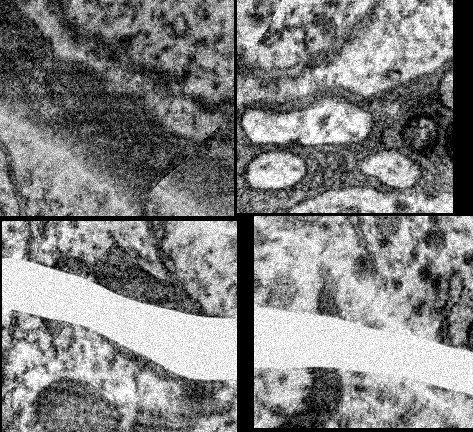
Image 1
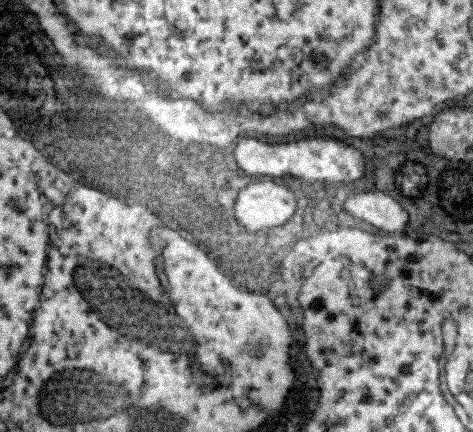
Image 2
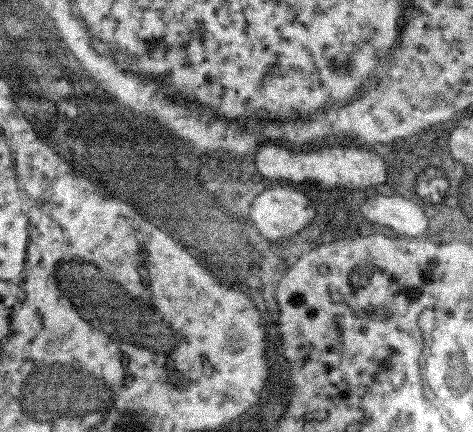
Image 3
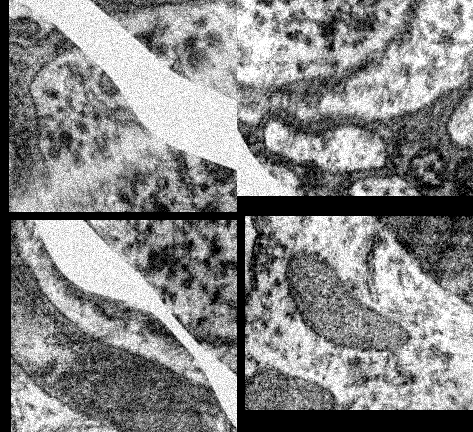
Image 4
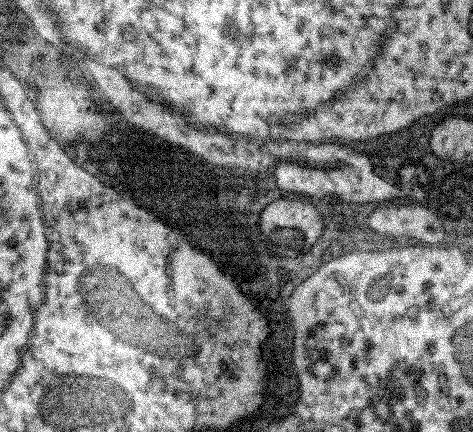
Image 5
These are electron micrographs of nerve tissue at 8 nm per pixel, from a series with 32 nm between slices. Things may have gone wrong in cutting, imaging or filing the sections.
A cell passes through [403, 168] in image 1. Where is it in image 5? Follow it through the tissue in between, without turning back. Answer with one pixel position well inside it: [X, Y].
[414, 221]

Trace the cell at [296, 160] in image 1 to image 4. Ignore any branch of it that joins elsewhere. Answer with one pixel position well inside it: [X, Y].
[27, 18]

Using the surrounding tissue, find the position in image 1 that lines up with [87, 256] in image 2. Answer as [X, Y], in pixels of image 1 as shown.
[69, 254]

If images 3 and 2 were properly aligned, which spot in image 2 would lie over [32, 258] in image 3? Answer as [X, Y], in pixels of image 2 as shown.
[53, 263]

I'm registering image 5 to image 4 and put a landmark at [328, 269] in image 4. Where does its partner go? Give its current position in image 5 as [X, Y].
[123, 278]

